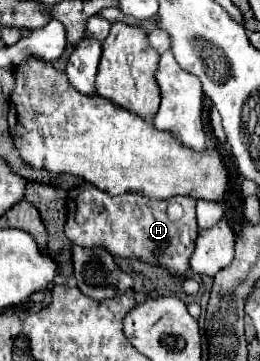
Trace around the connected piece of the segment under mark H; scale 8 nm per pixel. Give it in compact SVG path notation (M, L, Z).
M81 183L67 193L65 235L73 243L81 247L101 245L115 257L135 257L143 263L165 267L173 279L183 281L187 277L197 233L193 197L171 197L165 201L147 199L135 193L111 197L91 183Z

